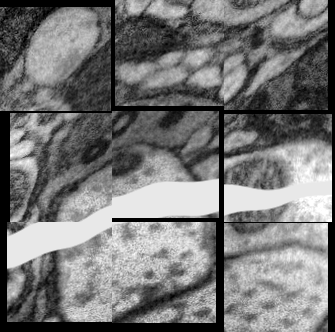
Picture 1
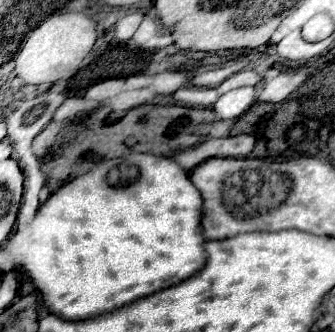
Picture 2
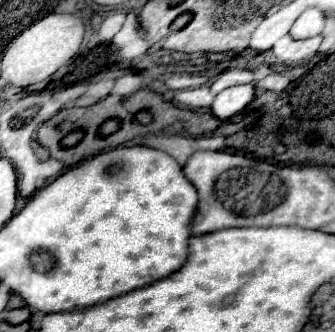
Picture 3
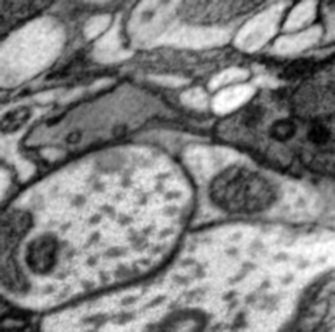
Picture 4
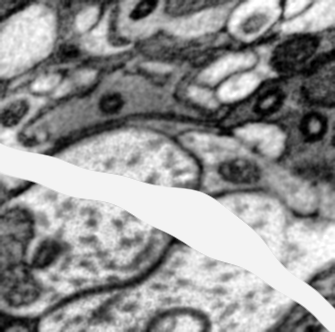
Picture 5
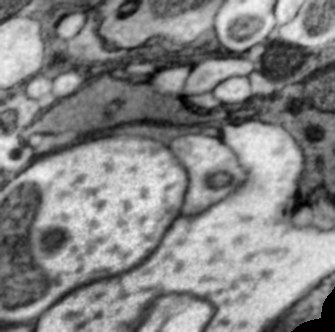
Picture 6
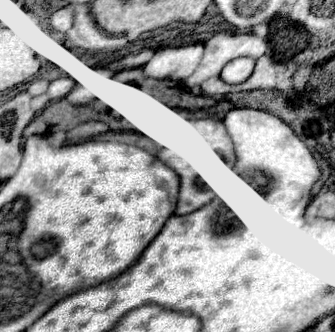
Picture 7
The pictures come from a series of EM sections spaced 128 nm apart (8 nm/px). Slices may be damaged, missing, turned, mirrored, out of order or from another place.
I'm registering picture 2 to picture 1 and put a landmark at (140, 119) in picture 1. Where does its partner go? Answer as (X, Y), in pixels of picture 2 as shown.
(147, 133)

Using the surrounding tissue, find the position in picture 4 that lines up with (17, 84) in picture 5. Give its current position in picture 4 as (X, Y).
(12, 93)

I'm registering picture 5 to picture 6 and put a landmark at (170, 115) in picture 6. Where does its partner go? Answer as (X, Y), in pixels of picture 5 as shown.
(173, 108)

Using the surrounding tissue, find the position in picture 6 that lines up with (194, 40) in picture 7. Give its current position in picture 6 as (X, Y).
(185, 55)

